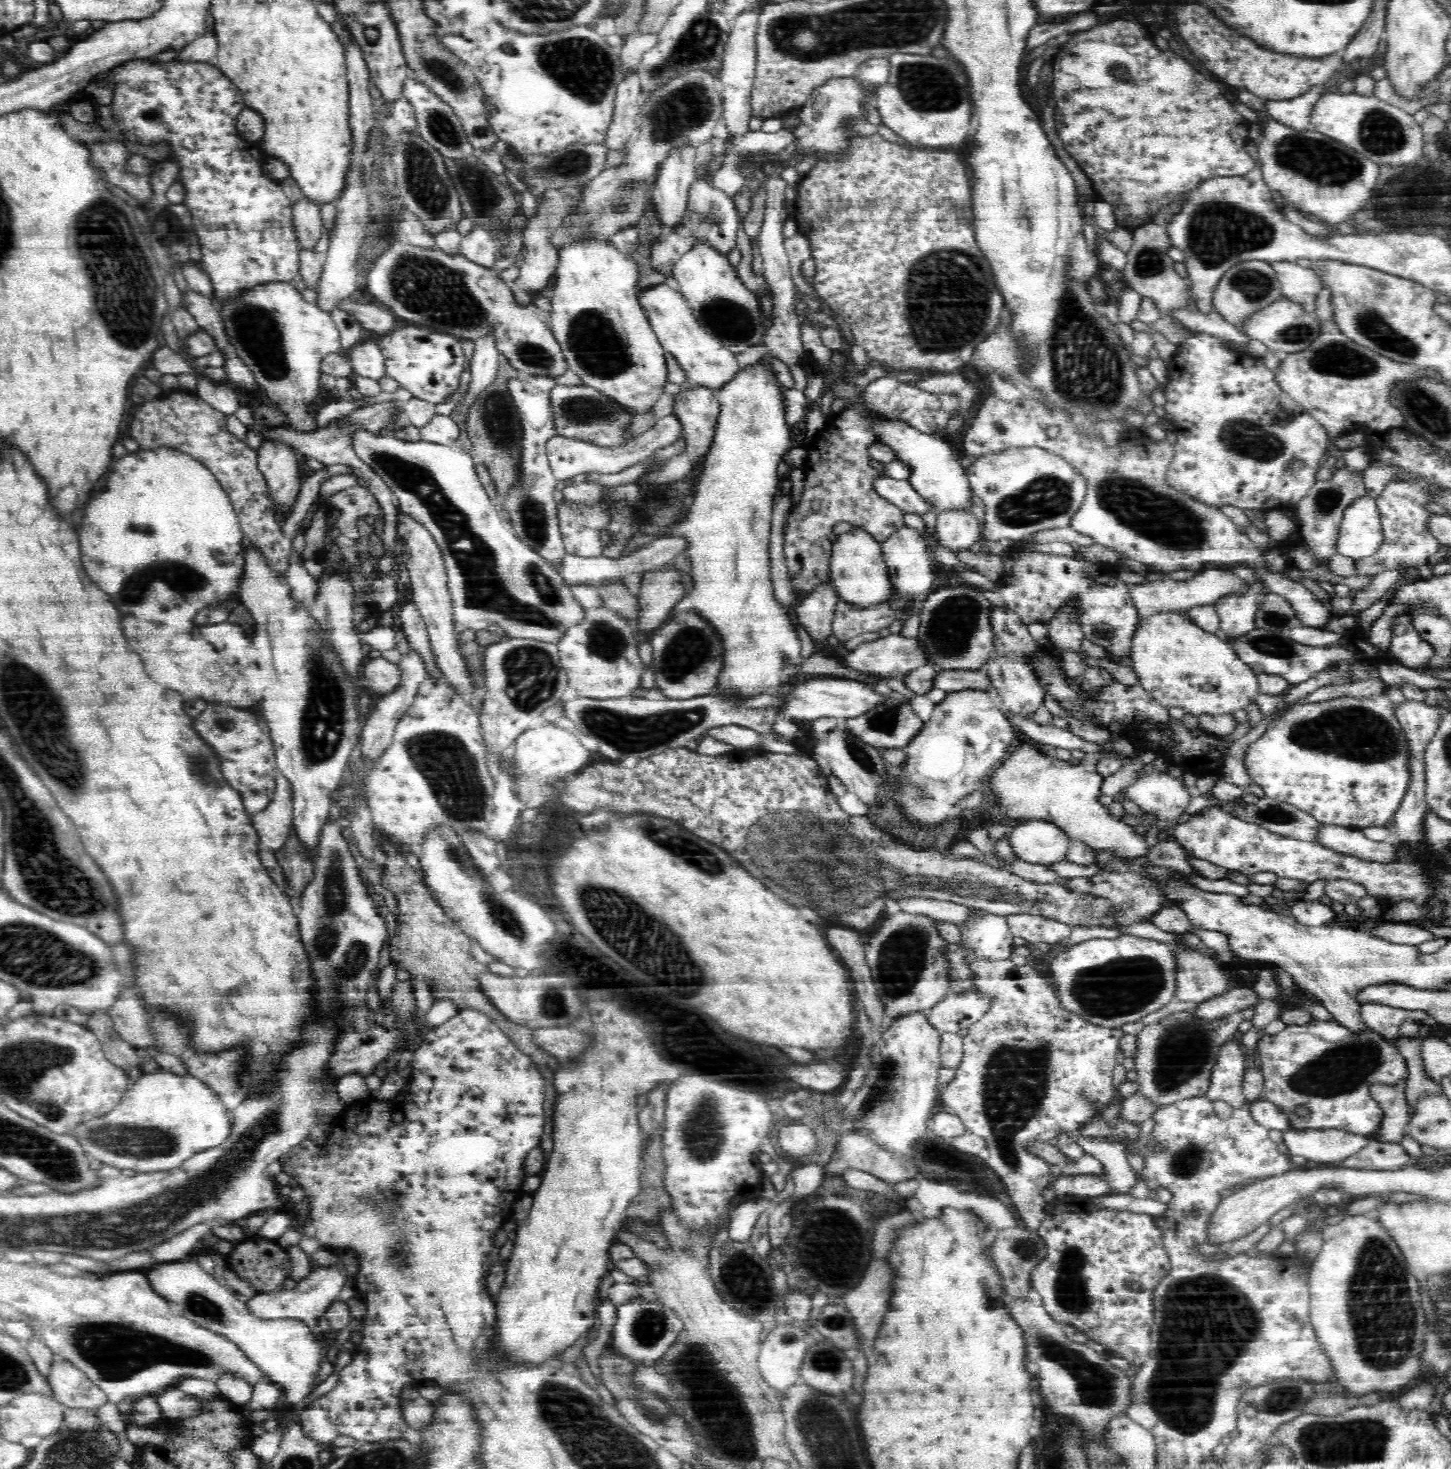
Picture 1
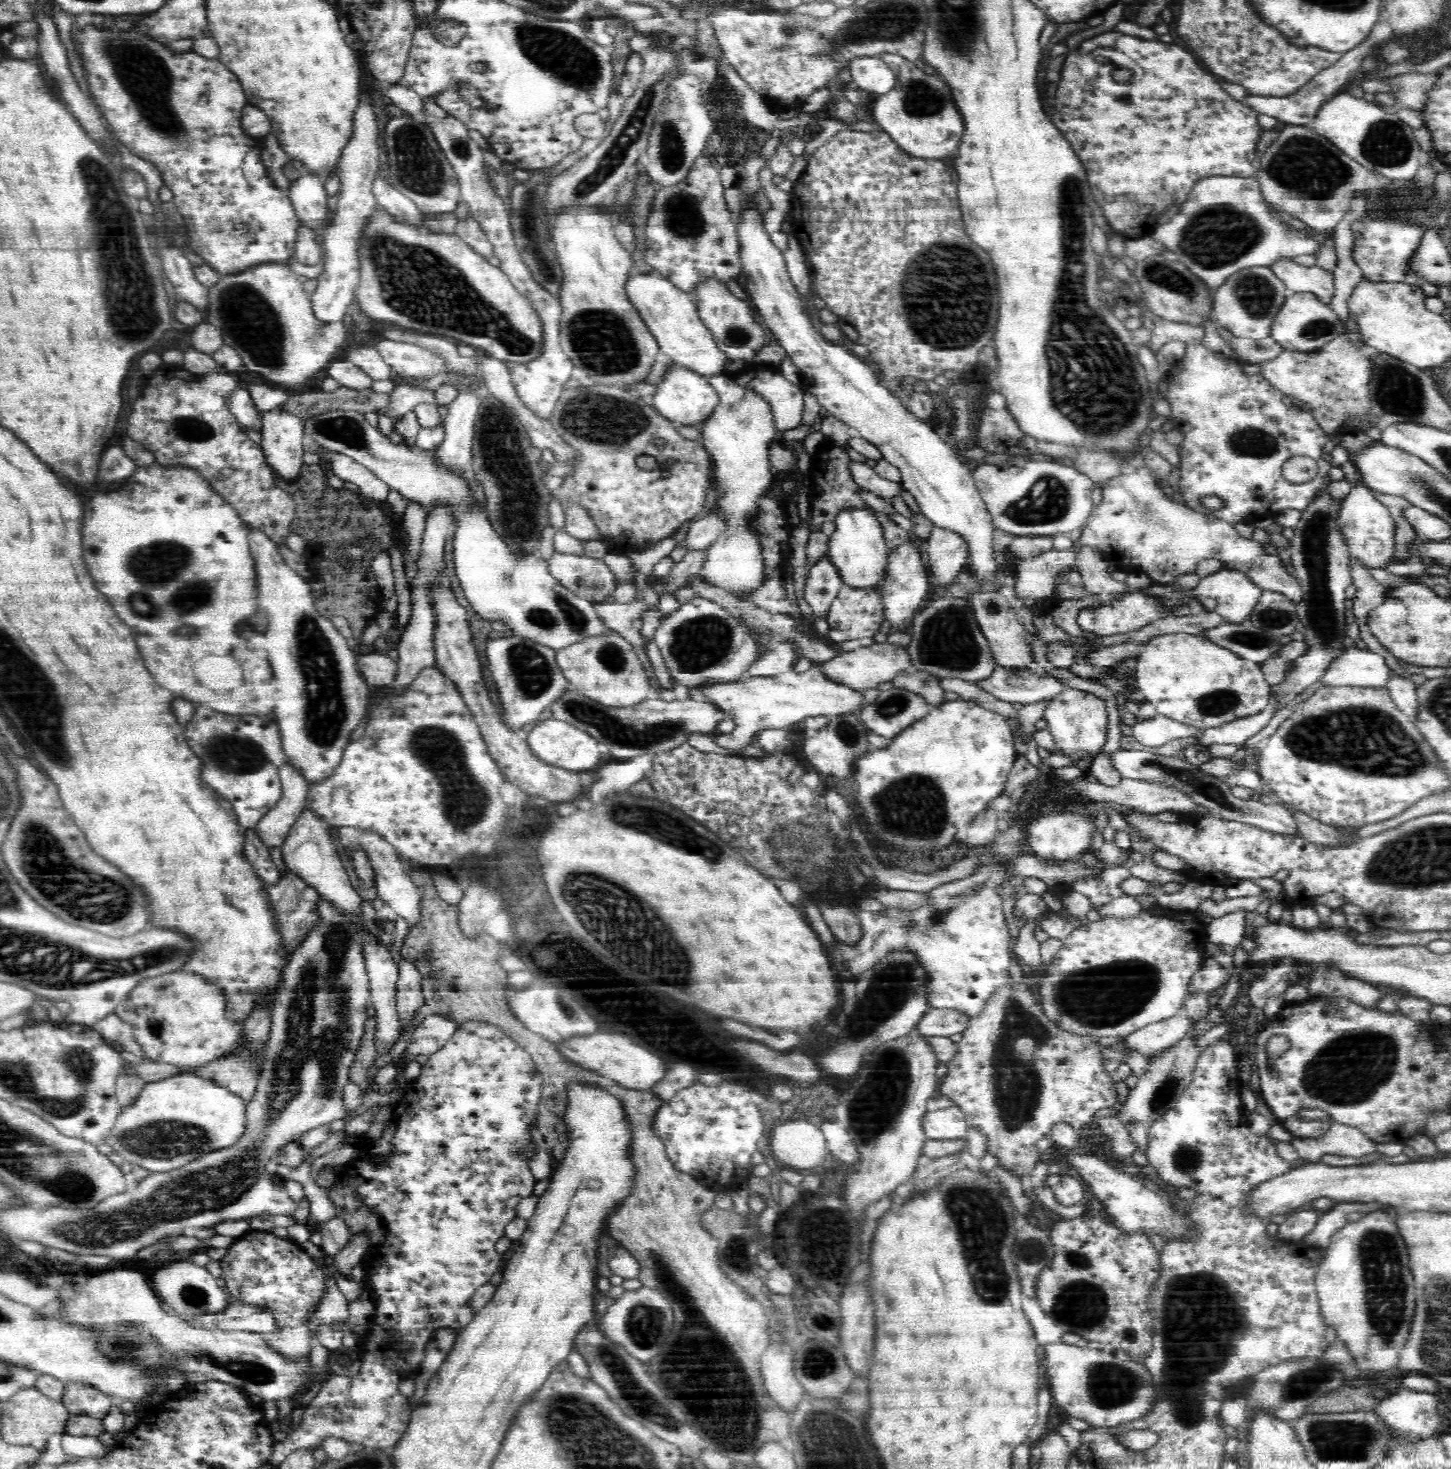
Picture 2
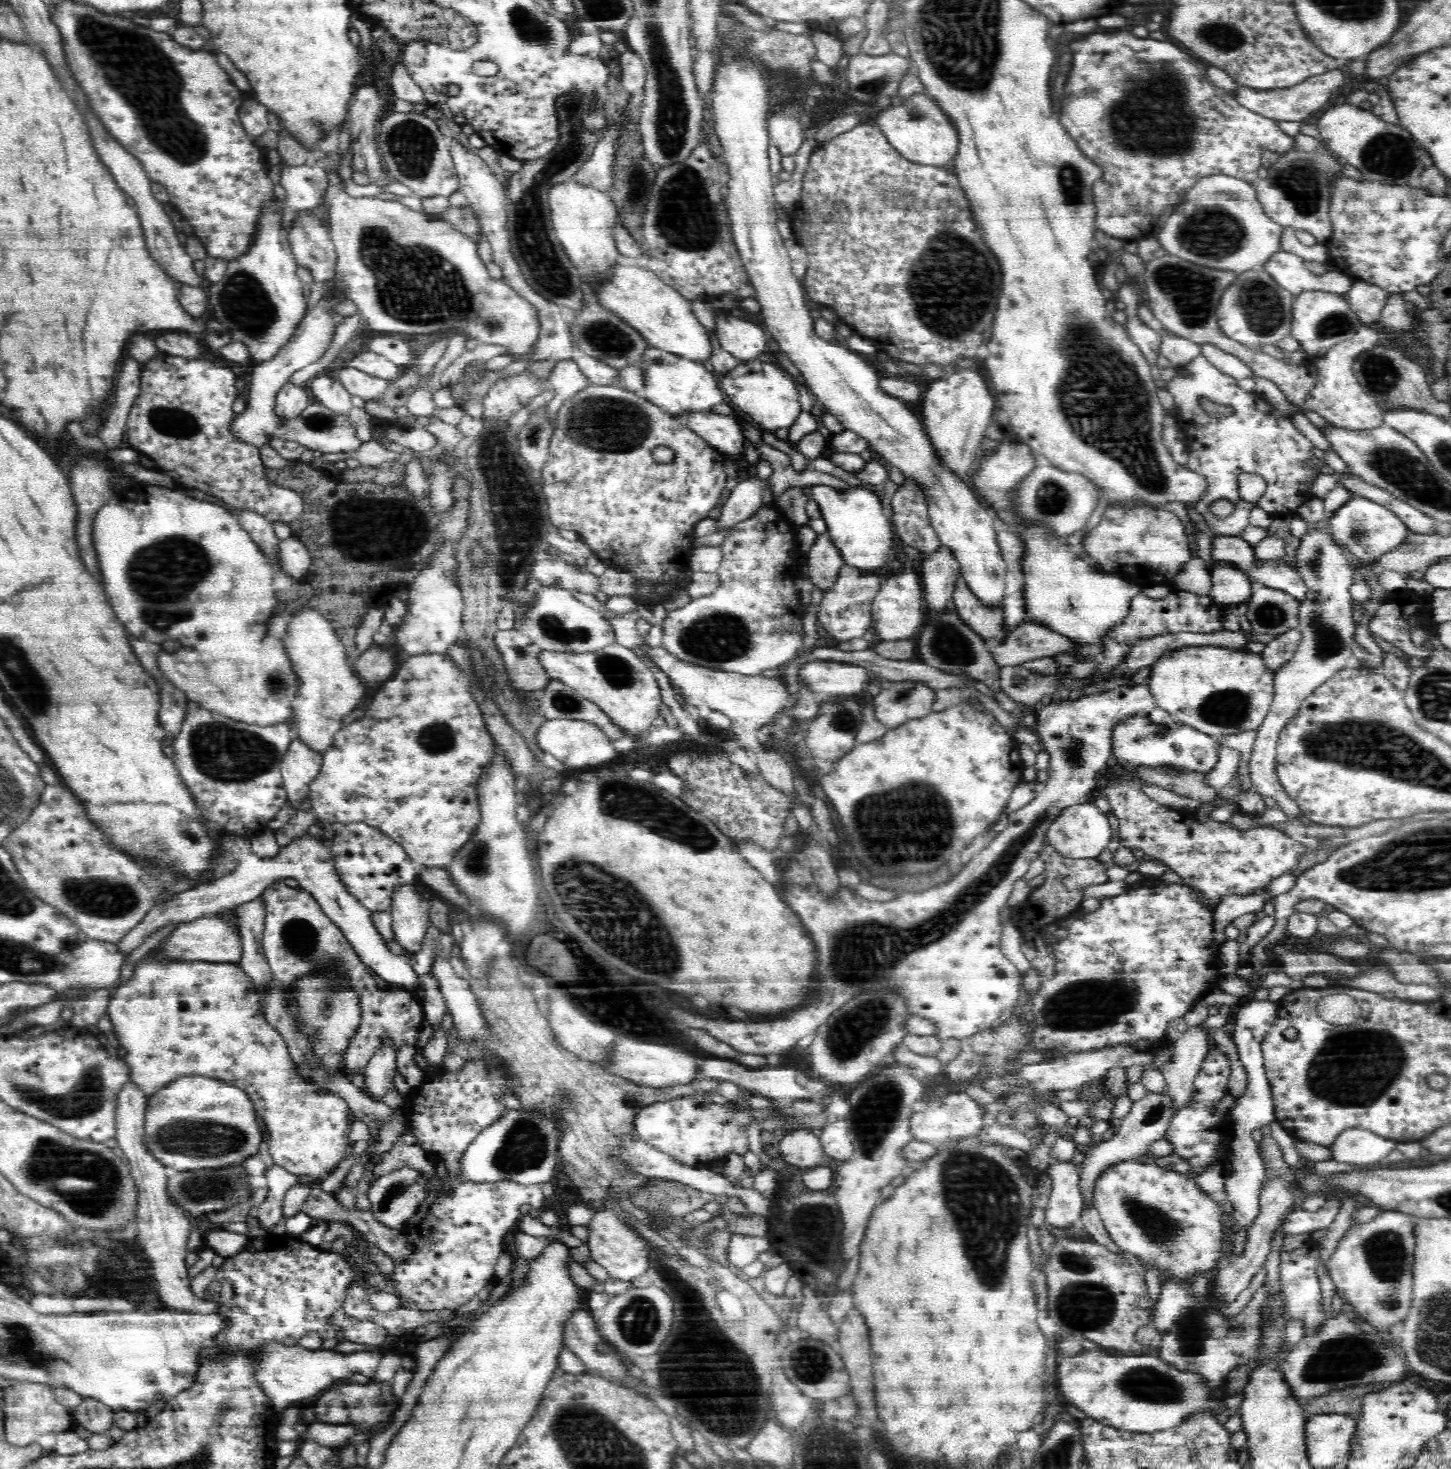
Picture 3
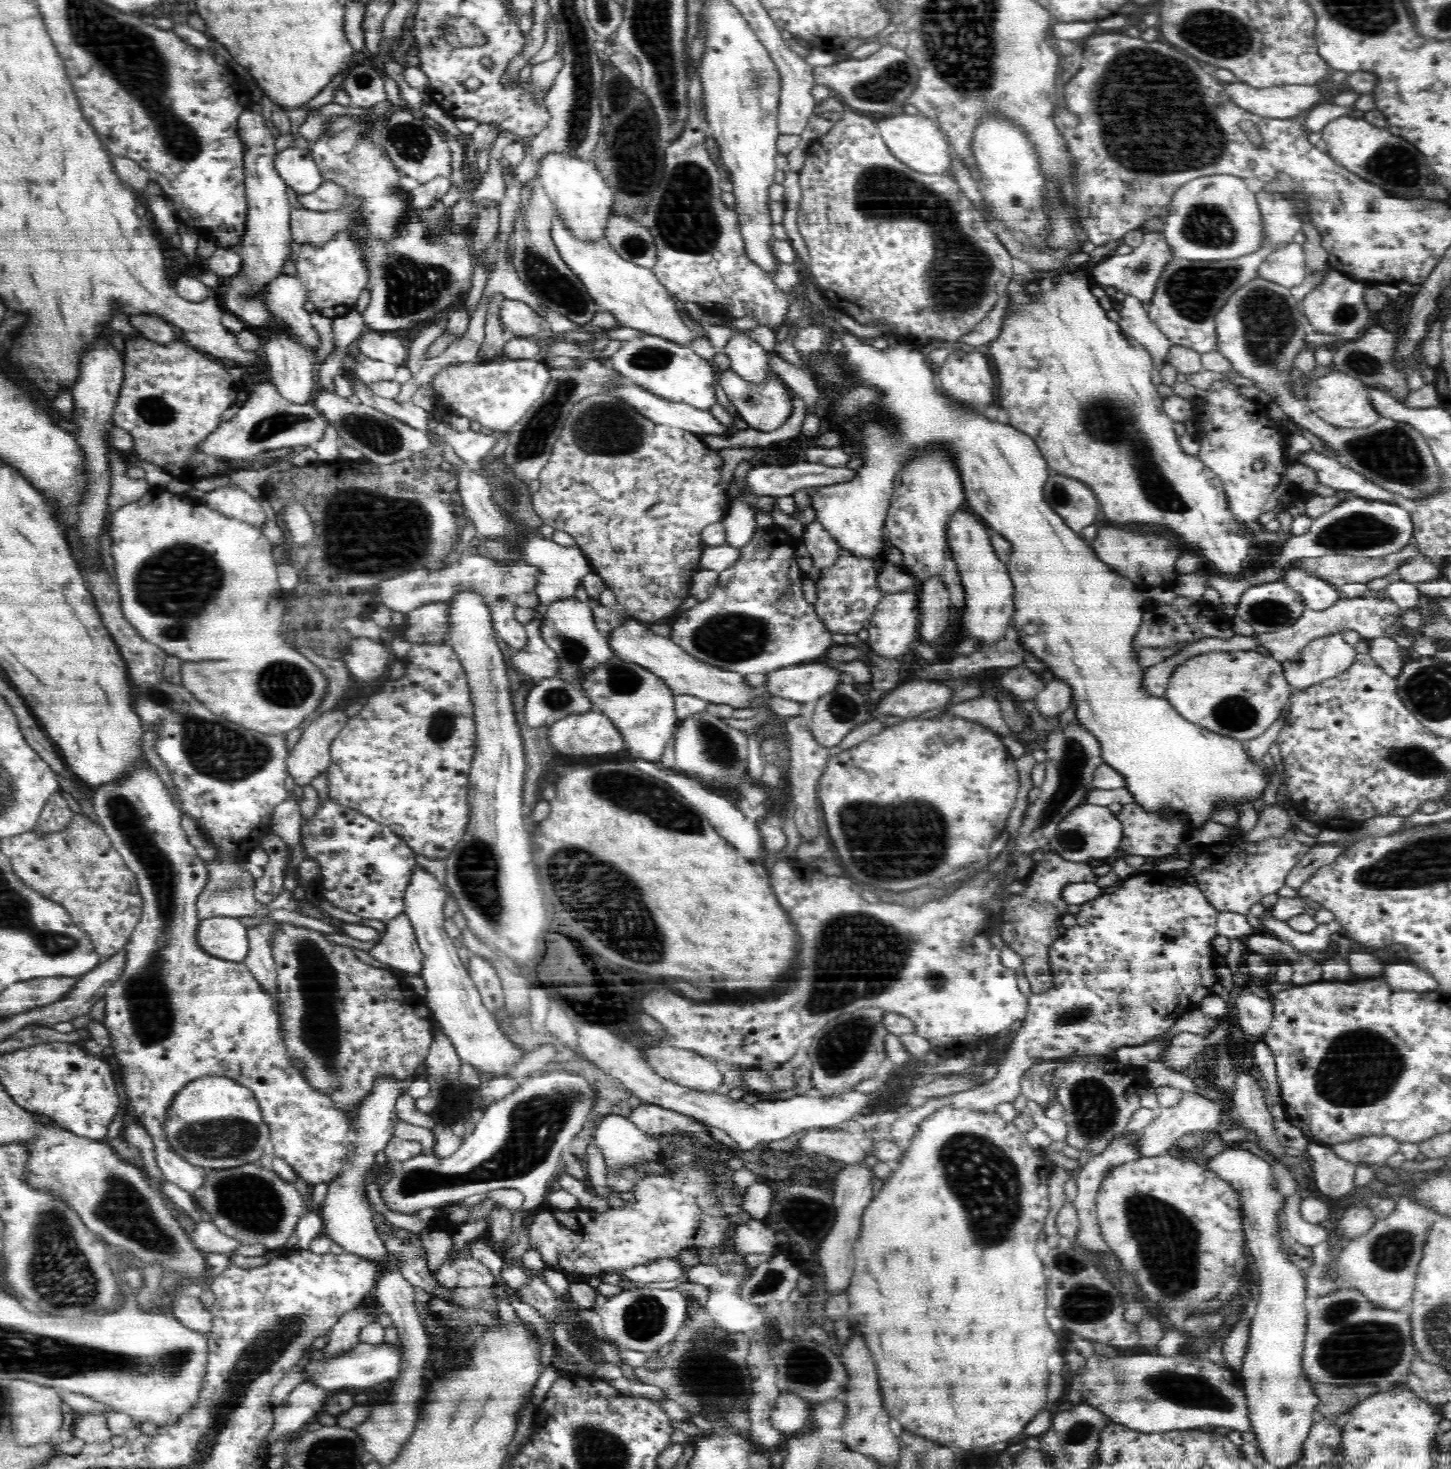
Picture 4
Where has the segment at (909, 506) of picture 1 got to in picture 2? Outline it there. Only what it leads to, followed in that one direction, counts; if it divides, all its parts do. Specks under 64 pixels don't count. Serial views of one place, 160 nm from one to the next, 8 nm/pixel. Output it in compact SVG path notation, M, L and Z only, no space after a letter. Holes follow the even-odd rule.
M852 462L851 474L855 481L864 487L864 490L869 490L886 500L900 495L902 484L878 476L872 467L872 463Z

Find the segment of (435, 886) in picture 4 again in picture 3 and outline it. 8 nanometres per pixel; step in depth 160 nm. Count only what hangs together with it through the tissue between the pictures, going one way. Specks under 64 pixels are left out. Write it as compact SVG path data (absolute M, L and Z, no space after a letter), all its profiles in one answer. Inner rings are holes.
M440 949L435 954L430 973L440 984L440 992L458 1035L462 1039L479 1039L487 1035L487 1024L484 1022L484 1016L480 1014L467 979L456 974Z

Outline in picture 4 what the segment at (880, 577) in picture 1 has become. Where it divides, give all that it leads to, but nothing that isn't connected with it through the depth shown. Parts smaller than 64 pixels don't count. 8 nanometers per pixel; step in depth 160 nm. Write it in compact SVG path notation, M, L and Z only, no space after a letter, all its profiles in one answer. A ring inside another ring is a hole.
M842 331L835 334L834 343L844 350L845 368L856 371L858 377L864 380L859 382L860 386L875 388L879 392L879 396L882 396L878 400L879 406L888 409L888 415L896 420L896 424L890 426L876 424L876 421L860 422L858 432L862 432L866 451L857 456L864 461L863 466L855 470L855 477L848 482L817 487L818 492L811 496L816 520L838 541L841 548L856 552L856 557L868 558L874 558L882 548L887 548L884 546L882 530L885 529L895 489L892 482L898 476L896 471L904 466L904 462L908 462L908 458L912 458L910 453L926 448L928 444L924 442L932 442L932 438L956 442L960 470L964 470L962 481L965 501L980 518L986 520L988 526L992 526L992 530L999 532L1012 545L1008 574L1012 576L1014 587L1013 622L1017 640L1024 651L1046 665L1054 679L1066 683L1071 689L1072 702L1081 726L1099 739L1103 761L1123 775L1125 788L1130 791L1132 799L1142 806L1151 806L1152 811L1156 811L1156 806L1179 811L1179 817L1186 825L1190 825L1190 829L1208 824L1220 804L1233 803L1236 811L1242 801L1256 804L1256 800L1263 796L1268 780L1261 774L1261 769L1256 769L1256 764L1246 753L1246 743L1193 725L1181 717L1168 701L1164 701L1164 697L1149 696L1142 691L1145 670L1137 660L1138 651L1132 648L1132 638L1140 626L1146 599L1131 579L1104 566L1082 535L1068 528L1064 520L1045 504L1042 488L1050 471L1032 438L1008 423L986 420L982 414L980 418L972 418L972 414L960 414L952 410L952 406L948 406L947 396L944 400L941 392L933 392L933 365L927 360L925 352L908 347L876 349L867 340Z

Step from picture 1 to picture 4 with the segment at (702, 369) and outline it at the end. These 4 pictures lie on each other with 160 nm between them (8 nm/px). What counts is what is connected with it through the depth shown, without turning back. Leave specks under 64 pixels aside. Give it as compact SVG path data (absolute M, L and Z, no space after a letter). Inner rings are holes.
M556 213L552 221L552 241L558 249L561 259L568 268L584 283L588 294L606 312L618 319L617 324L636 330L650 330L648 334L672 341L673 344L690 344L694 338L692 332L682 324L676 314L674 302L668 296L666 287L656 278L654 271L636 266L624 260L614 250L608 248L605 241L600 243L581 243L564 228L561 217Z

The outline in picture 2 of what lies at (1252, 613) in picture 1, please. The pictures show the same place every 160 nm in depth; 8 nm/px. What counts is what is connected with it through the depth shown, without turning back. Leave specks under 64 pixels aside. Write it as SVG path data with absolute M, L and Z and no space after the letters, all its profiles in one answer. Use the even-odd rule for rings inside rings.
M1223 568L1212 575L1201 578L1198 586L1189 590L1206 610L1224 617L1225 622L1239 623L1250 618L1260 600L1262 588L1254 584L1243 572Z

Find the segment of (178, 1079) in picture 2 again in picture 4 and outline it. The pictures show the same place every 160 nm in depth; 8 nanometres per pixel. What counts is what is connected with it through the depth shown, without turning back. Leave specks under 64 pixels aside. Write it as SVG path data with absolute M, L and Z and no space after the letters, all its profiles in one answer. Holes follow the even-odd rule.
M202 1077L185 1083L169 1103L162 1127L172 1153L205 1170L238 1168L270 1151L271 1134L256 1097L229 1078Z

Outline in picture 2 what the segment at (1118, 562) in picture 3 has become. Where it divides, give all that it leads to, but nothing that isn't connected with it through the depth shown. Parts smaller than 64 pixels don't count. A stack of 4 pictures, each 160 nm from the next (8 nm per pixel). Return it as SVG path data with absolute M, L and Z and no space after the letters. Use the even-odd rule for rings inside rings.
M1138 468L1134 474L1110 479L1102 487L1102 493L1102 502L1092 508L1088 520L1082 524L1078 542L1099 550L1107 561L1126 558L1128 564L1142 566L1158 584L1168 585L1177 576L1194 573L1200 560L1216 558L1226 564L1224 568L1243 572L1261 588L1284 594L1296 603L1303 600L1299 580L1288 572L1278 555L1266 553L1259 542L1239 535L1234 524L1168 498L1149 468Z

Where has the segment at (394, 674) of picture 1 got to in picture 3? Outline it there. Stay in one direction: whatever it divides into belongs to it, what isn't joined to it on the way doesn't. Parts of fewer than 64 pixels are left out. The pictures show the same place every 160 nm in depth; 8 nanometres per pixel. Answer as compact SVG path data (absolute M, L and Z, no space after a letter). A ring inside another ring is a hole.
M374 645L364 650L354 663L356 673L366 682L382 684L394 676L396 662L390 650L376 648Z

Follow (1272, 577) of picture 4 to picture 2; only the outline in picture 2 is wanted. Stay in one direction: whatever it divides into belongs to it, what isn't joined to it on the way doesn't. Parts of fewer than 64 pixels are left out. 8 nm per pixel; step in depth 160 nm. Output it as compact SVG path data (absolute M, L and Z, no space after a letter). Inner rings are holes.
M1352 487L1340 509L1341 532L1347 540L1351 556L1359 558L1361 564L1370 568L1386 568L1393 560L1394 524L1392 510L1374 497L1370 488Z

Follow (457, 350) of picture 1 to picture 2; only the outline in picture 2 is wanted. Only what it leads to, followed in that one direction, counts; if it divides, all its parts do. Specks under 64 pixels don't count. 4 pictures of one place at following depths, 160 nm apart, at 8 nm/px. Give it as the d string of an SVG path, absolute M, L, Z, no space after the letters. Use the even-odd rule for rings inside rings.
M380 340L376 348L399 378L410 376L429 380L440 372L449 372L437 354L409 342Z

